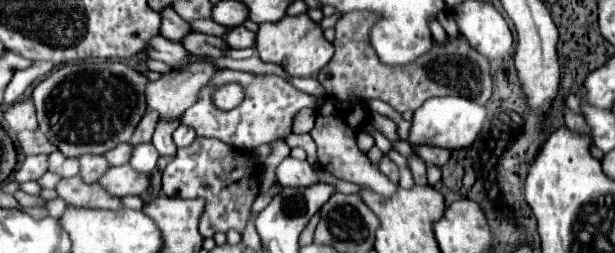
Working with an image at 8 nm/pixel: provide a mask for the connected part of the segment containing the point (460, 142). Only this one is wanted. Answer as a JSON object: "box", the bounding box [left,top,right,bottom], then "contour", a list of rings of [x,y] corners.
{"box":[409,96,487,150],"contour":[[[447,96],[447,98],[431,98],[421,108],[415,110],[411,118],[409,128],[409,142],[415,146],[437,146],[447,150],[461,150],[473,144],[475,136],[479,134],[479,128],[483,126],[483,120],[487,116],[487,110],[479,104],[473,104],[471,100],[463,100],[459,96]]]}

